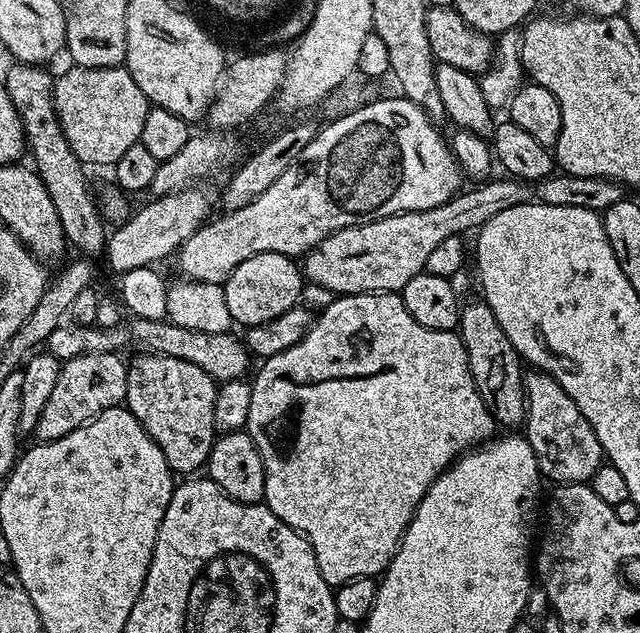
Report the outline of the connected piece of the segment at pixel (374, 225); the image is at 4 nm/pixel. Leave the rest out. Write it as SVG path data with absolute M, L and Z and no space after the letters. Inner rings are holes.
M555 172L533 184L509 176L501 177L494 176L471 185L471 190L463 189L436 208L404 212L332 232L304 256L305 281L314 286L325 286L327 291L338 296L400 292L404 284L412 280L412 276L425 271L428 255L443 240L465 235L465 230L477 231L478 227L492 220L492 216L504 212L504 208L516 208L516 204L535 201L564 208L588 208L604 212L624 198L622 183L596 176L572 176Z

